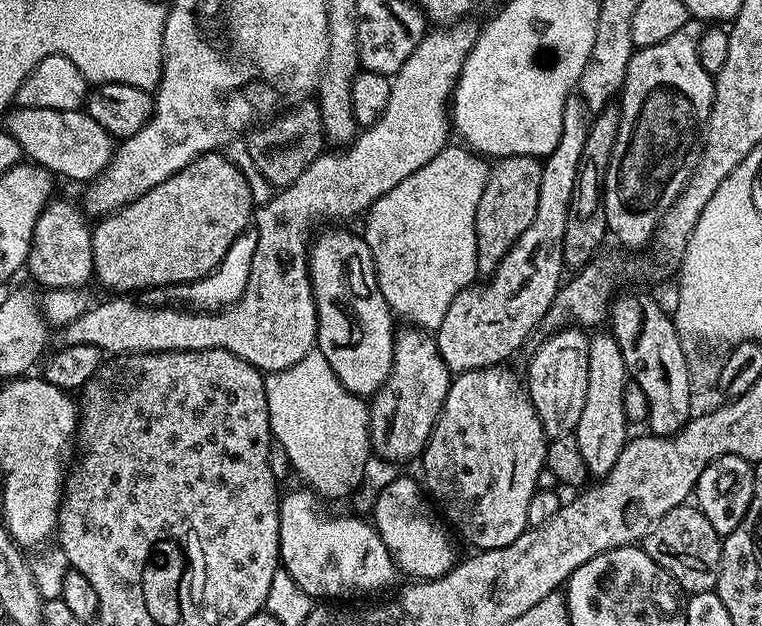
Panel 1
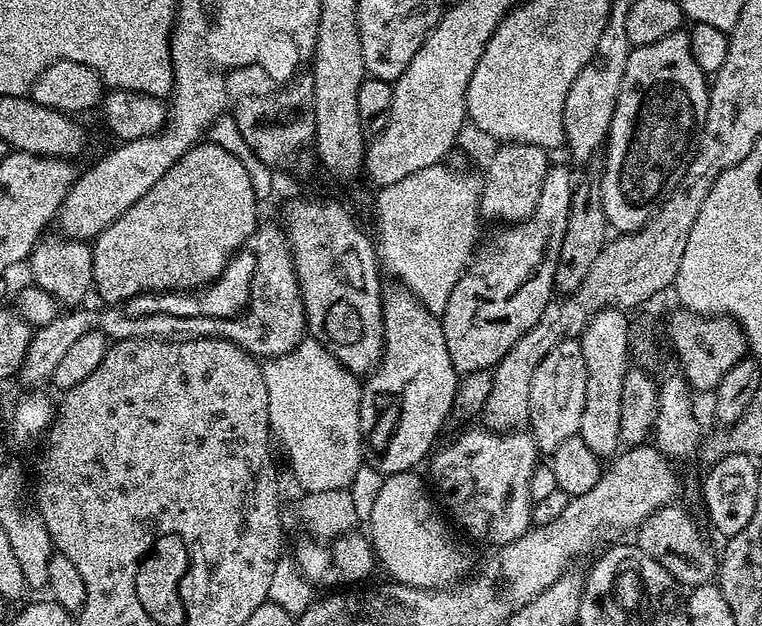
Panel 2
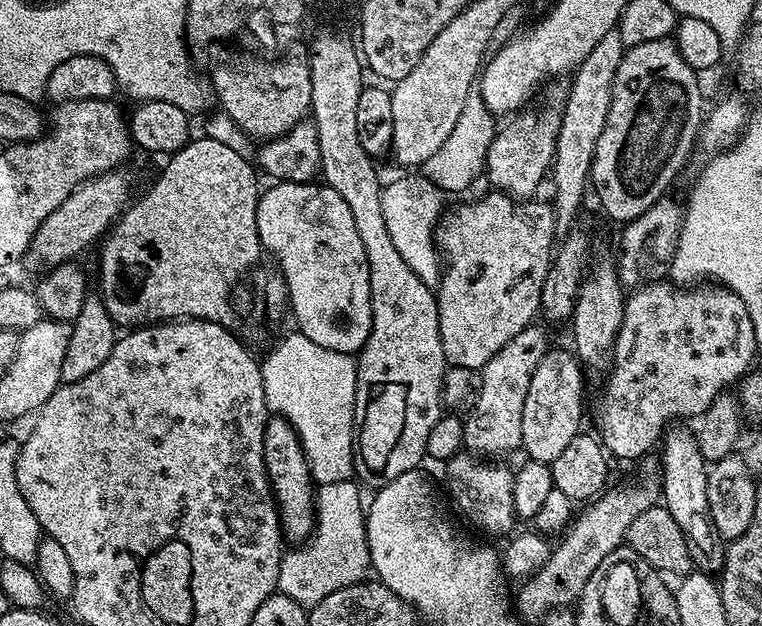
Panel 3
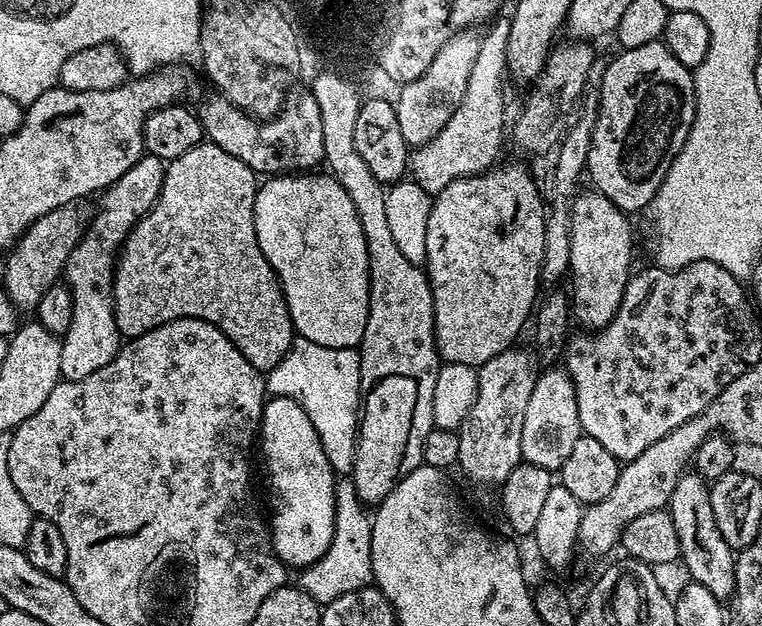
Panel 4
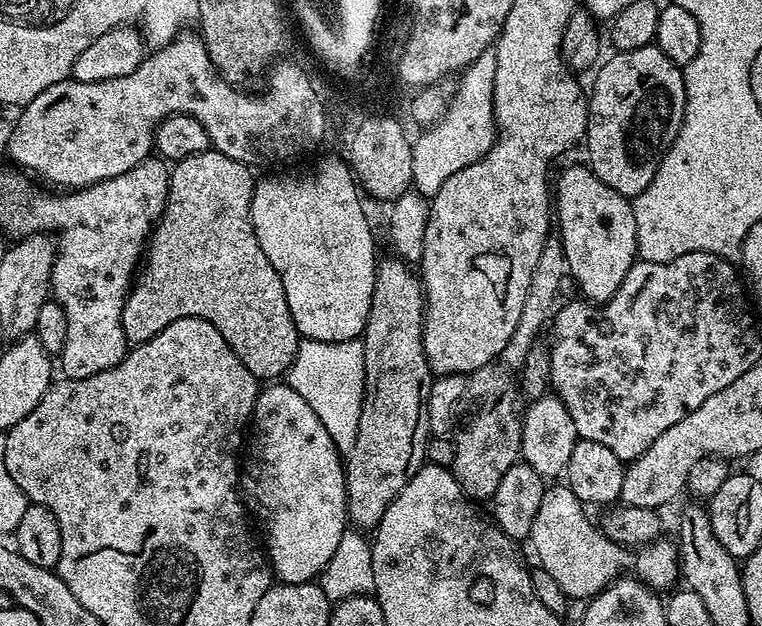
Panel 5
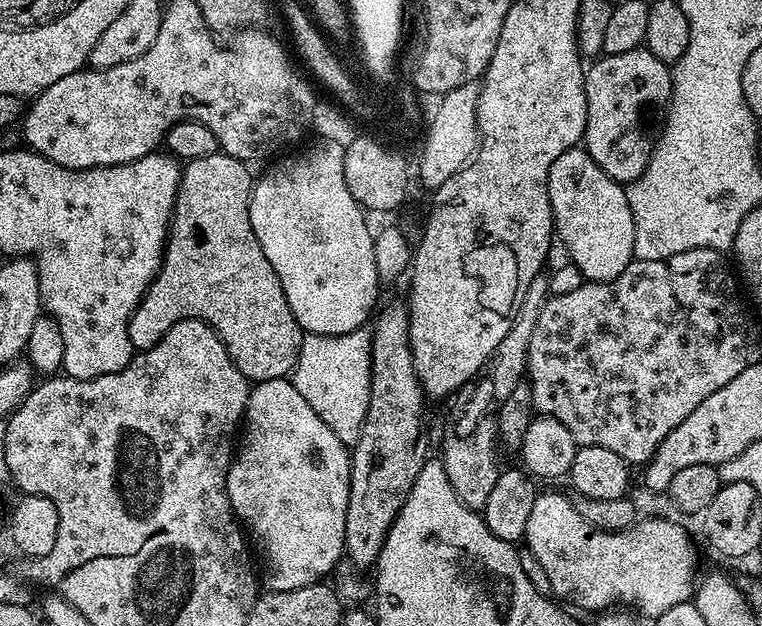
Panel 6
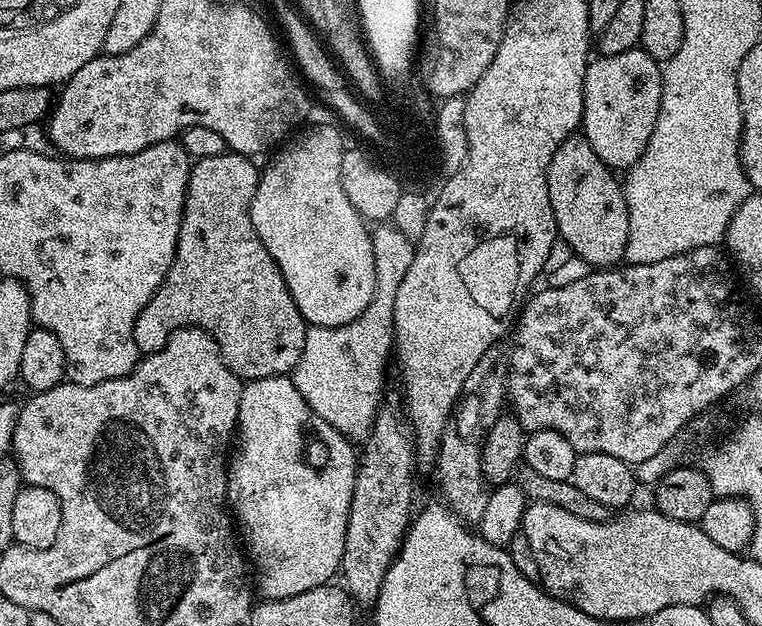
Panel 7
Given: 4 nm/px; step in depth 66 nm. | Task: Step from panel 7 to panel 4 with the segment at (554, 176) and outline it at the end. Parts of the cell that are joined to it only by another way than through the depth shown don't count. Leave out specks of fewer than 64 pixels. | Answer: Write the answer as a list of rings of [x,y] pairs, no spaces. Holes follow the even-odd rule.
[[[581,191],[572,197],[570,214],[570,281],[573,292],[570,292],[570,312],[584,330],[599,330],[607,326],[618,314],[618,306],[624,297],[628,277],[633,271],[632,265],[632,224],[629,213],[623,212],[610,198],[601,192]]]

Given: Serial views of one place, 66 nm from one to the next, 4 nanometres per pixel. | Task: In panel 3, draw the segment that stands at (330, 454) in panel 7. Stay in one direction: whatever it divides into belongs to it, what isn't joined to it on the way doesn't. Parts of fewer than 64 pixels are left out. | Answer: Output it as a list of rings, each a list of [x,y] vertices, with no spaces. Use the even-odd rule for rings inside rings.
[[[273,415],[264,431],[264,465],[276,497],[276,506],[280,514],[280,527],[285,541],[307,541],[313,535],[316,527],[314,481],[298,434],[292,424],[283,416]]]

